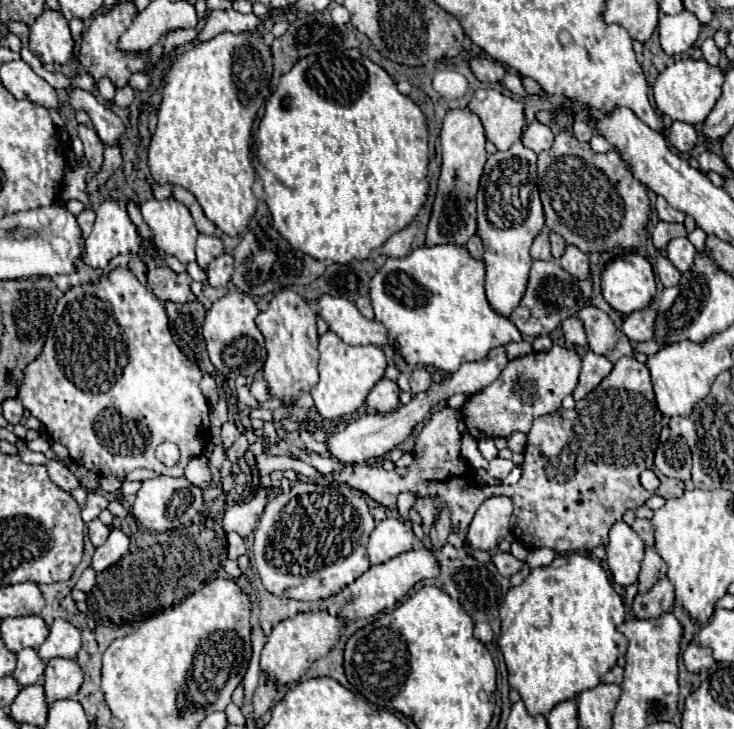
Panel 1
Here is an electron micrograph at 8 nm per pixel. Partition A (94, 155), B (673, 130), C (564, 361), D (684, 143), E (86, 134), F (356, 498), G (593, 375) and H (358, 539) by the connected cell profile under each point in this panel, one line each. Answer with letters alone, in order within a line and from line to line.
A E
B D
C
F H
G

